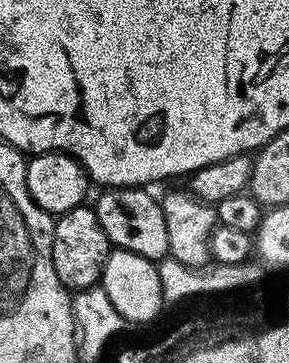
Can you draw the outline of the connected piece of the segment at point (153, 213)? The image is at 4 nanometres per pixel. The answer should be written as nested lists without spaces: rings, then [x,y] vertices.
[[[111,187],[102,190],[102,195],[95,202],[95,210],[99,225],[103,225],[103,233],[107,233],[114,248],[160,261],[169,255],[167,221],[163,221],[163,209],[158,196],[148,195],[147,192],[139,187]]]

